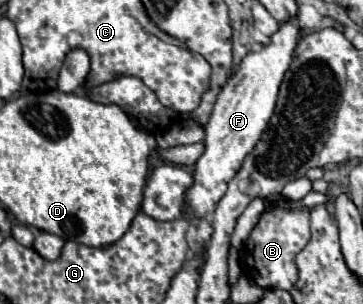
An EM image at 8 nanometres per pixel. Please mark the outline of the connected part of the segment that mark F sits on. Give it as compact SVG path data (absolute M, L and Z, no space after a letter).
M291 19L279 27L279 31L271 37L269 45L251 51L241 61L237 73L233 73L233 77L225 83L225 87L217 95L211 119L205 125L205 153L199 157L195 165L193 173L195 183L185 197L185 209L191 209L193 217L205 217L215 209L217 201L227 191L227 183L241 169L245 155L251 153L255 143L261 139L261 133L269 125L269 119L275 111L277 91L285 71L291 65L297 41L299 41L297 19Z

